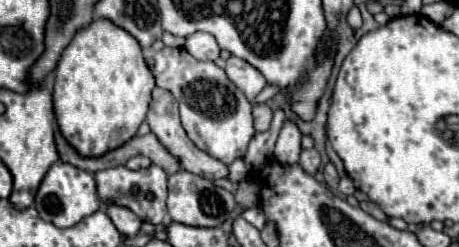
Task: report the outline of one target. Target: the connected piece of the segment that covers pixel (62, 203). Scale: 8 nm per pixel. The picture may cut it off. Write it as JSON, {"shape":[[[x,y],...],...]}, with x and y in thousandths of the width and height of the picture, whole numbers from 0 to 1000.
{"shape":[[[124,652],[111,668],[102,709],[94,717],[94,733],[81,765],[72,838],[98,895],[107,895],[124,919],[155,919],[155,911],[172,903],[181,879],[190,879],[216,846],[216,798],[207,781],[207,717],[172,676]]]}

